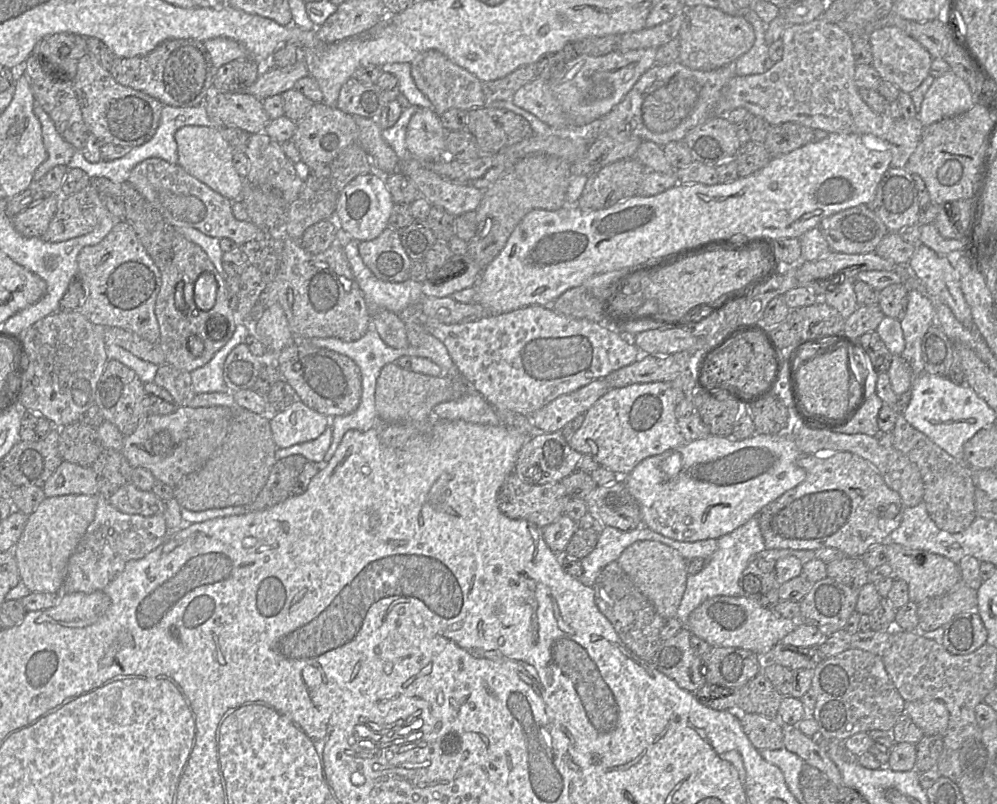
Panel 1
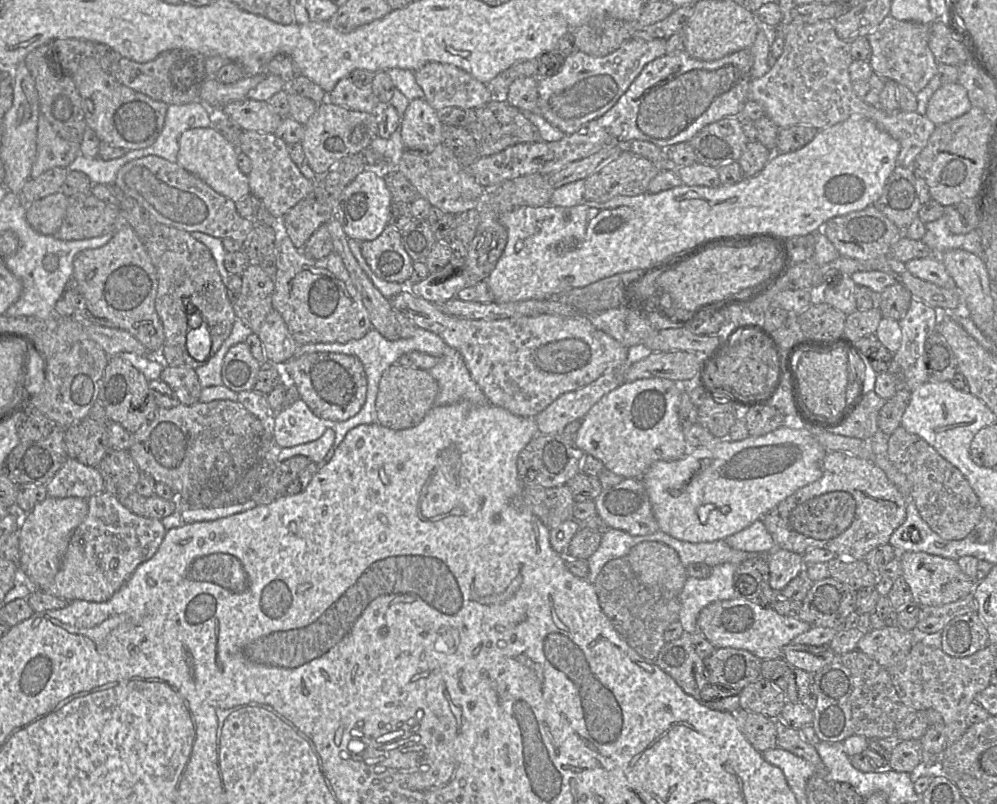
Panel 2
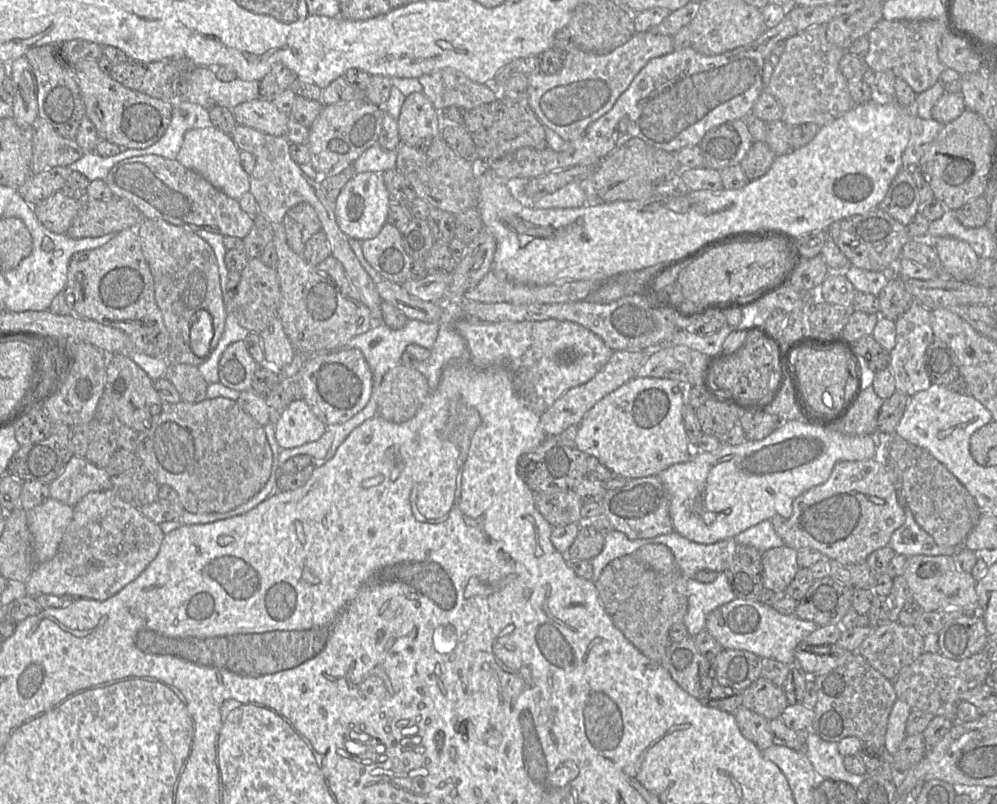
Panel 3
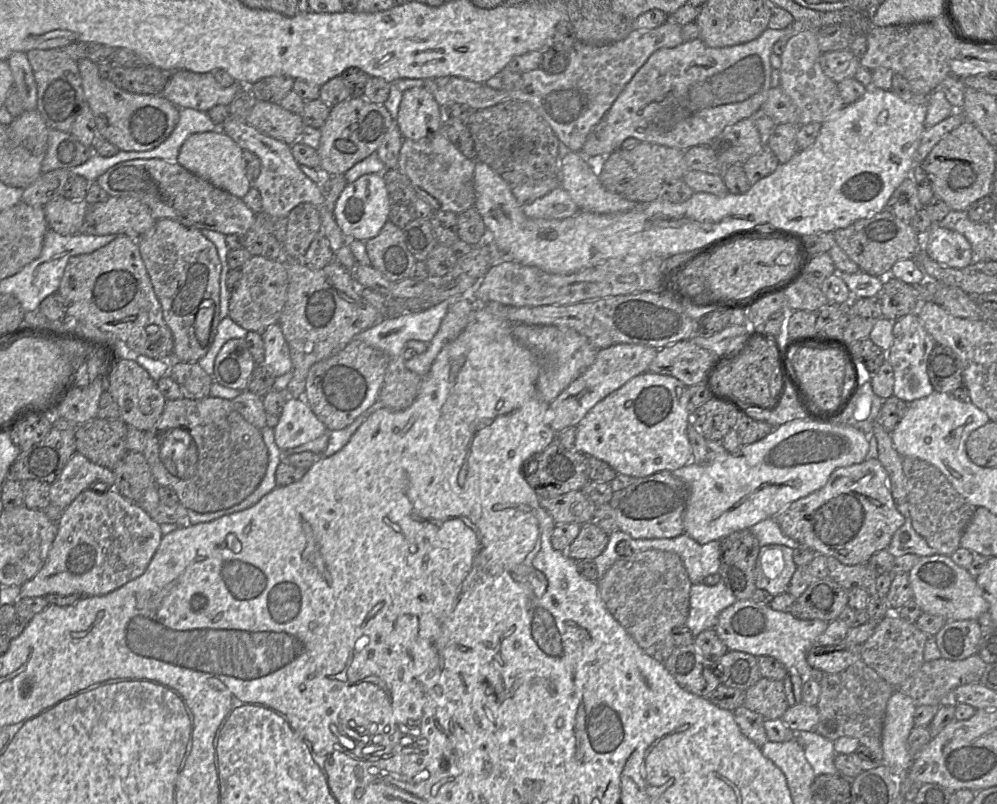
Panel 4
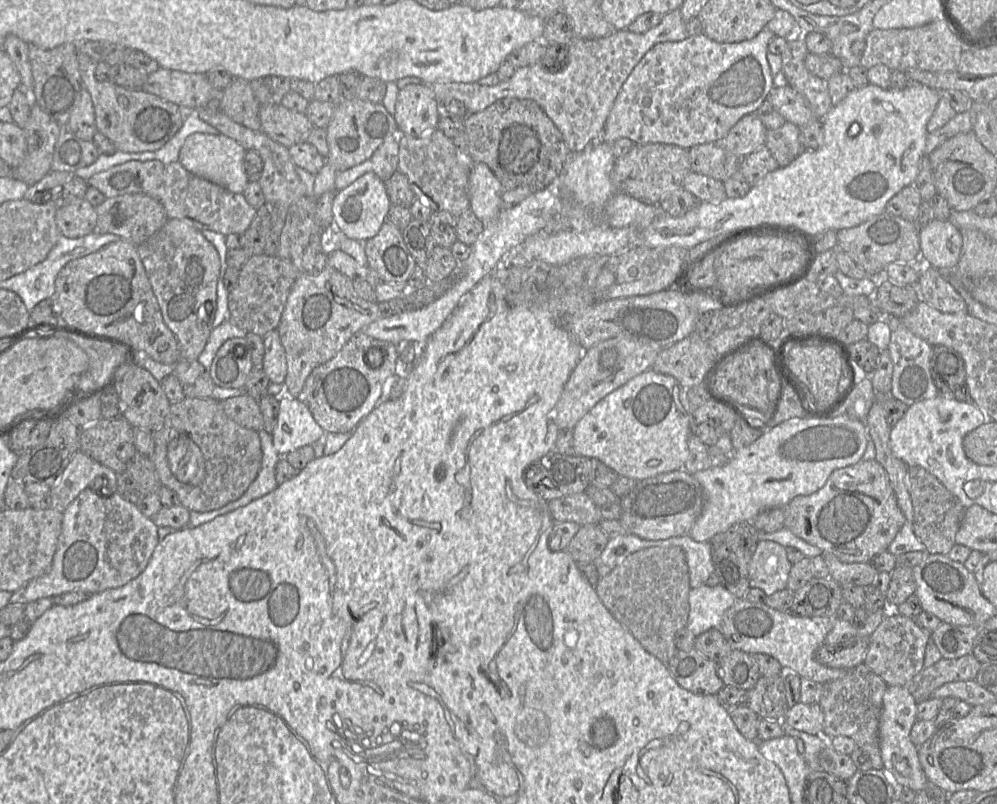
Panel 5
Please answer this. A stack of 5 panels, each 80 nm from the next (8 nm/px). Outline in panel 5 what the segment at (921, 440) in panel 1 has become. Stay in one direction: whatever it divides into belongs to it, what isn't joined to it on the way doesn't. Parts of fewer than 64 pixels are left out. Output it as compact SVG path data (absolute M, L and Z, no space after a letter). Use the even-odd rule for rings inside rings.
M921 466L907 467L907 488L914 510L915 535L925 545L929 554L947 555L956 544L956 533L967 508L936 476Z

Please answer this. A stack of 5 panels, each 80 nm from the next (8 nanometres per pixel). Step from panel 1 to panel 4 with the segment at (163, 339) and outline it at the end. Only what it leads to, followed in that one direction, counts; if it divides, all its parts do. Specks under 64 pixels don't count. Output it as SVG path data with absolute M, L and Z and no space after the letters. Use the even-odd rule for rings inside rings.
M168 218L158 219L148 231L137 238L137 243L154 292L161 304L163 319L173 336L172 359L185 363L198 362L208 352L220 323L220 274L222 266L215 245L199 229L188 228ZM206 300L212 302L213 320L208 342L206 345L202 345L196 338L194 323L201 303Z

